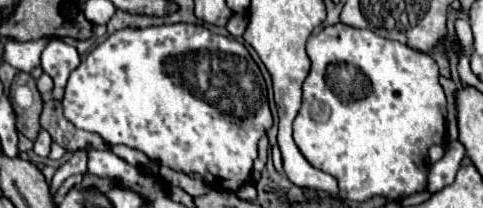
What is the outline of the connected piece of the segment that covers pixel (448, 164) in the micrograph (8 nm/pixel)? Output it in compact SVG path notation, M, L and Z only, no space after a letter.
M454 140L446 146L446 154L442 160L438 160L436 164L432 164L432 170L428 174L428 192L438 192L444 186L452 184L458 168L460 168L460 160L464 156L464 146Z

